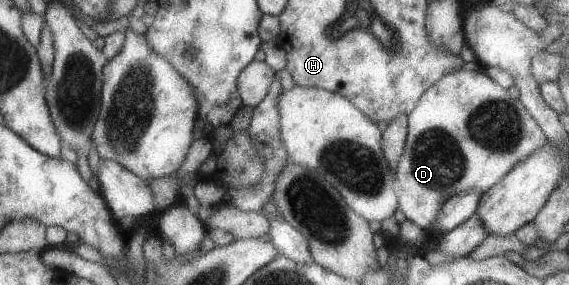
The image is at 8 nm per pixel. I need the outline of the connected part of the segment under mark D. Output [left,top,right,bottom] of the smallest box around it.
[395,69,548,232]

